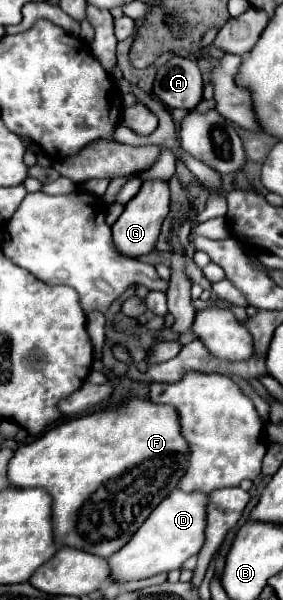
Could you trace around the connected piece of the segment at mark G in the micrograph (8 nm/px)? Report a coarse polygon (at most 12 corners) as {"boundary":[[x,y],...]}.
{"boundary":[[163,180],[143,182],[111,228],[115,250],[141,258],[171,210]]}

